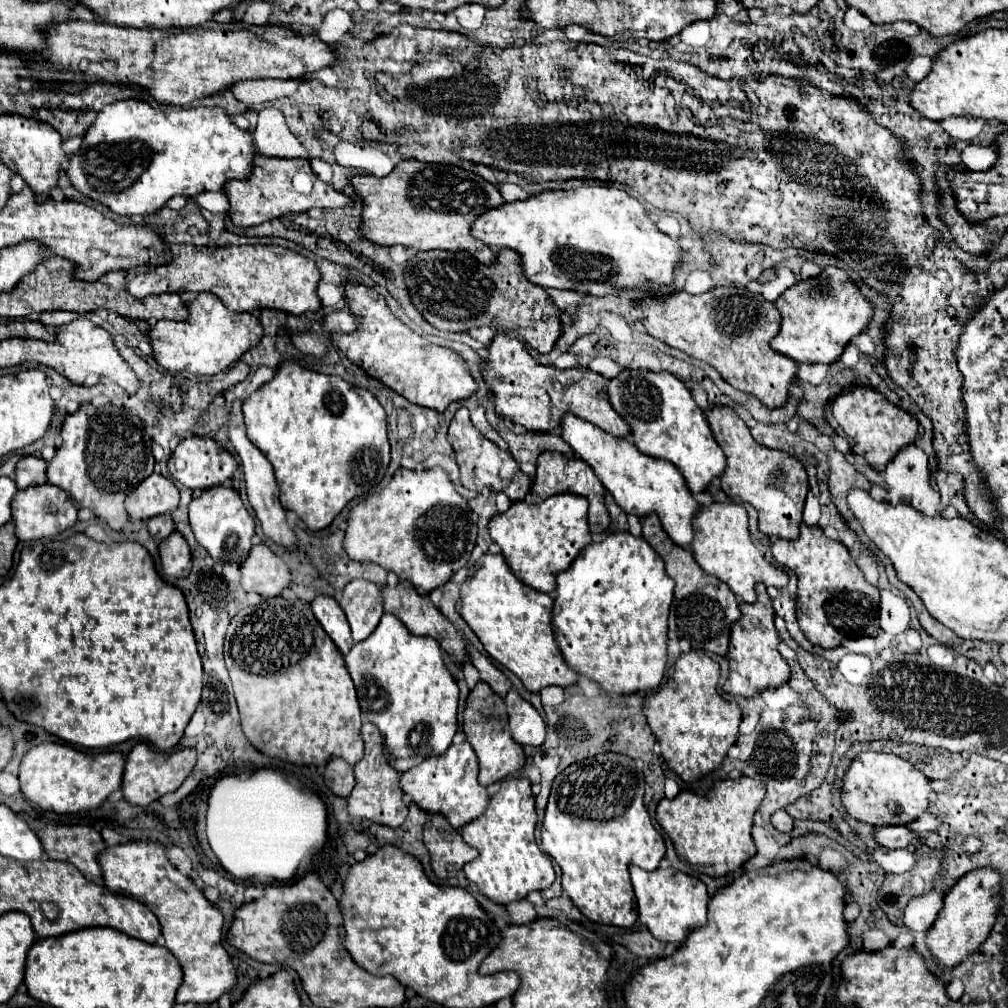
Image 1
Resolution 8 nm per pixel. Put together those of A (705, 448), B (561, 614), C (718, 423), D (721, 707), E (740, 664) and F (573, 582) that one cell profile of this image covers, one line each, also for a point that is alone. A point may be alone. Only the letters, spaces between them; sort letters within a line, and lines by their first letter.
A
B F
C
D
E

